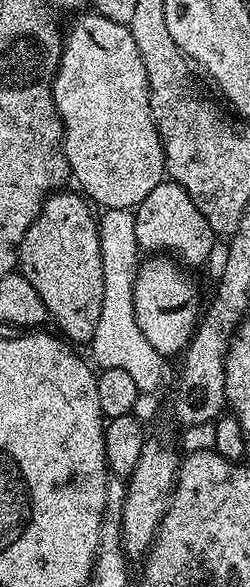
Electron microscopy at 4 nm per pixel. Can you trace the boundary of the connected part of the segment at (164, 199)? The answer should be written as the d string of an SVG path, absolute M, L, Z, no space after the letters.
M174 180L160 181L158 187L154 187L154 191L150 191L150 195L146 195L146 199L136 206L134 214L134 228L141 250L167 251L179 258L185 266L206 264L212 248L218 244L215 231L210 223L206 223L206 215L198 211L194 199L190 199L190 195L186 195L186 191Z

